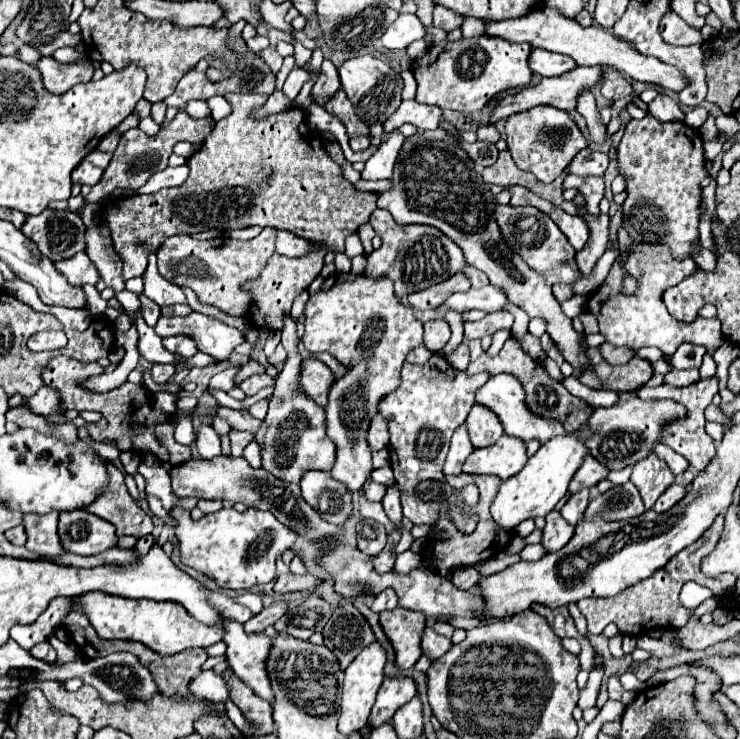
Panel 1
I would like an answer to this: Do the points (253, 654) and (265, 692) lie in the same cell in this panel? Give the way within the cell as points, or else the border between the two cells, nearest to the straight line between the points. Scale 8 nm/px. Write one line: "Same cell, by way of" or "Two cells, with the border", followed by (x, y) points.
Same cell, by way of (253, 674)

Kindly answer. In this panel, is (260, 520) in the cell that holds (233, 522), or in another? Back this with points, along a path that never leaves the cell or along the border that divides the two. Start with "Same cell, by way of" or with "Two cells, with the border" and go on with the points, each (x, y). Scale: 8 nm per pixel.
Same cell, by way of (246, 520)

